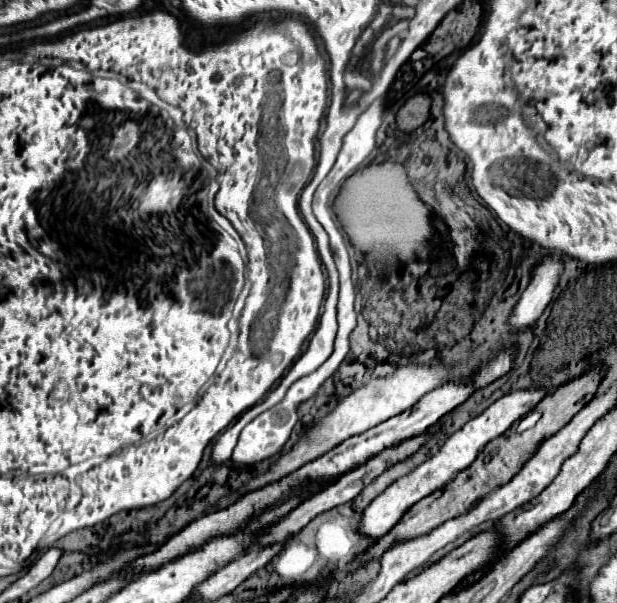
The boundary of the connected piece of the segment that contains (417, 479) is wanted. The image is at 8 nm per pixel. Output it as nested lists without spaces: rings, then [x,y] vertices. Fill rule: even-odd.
[[[531,388],[531,390],[509,392],[503,398],[499,398],[497,402],[493,402],[483,414],[479,414],[477,418],[473,418],[471,422],[467,422],[459,432],[451,434],[451,438],[445,442],[445,446],[435,456],[431,456],[427,462],[423,462],[419,468],[415,468],[409,476],[403,476],[397,482],[393,482],[391,488],[387,488],[381,496],[377,496],[367,506],[367,510],[363,512],[363,520],[361,520],[359,532],[363,532],[365,536],[371,536],[371,538],[385,536],[403,518],[403,514],[415,502],[419,502],[427,494],[443,488],[447,482],[451,482],[457,472],[461,472],[463,468],[467,468],[475,460],[475,456],[483,450],[483,446],[487,442],[491,442],[495,436],[501,436],[507,428],[511,428],[511,424],[515,420],[519,420],[521,416],[525,416],[527,412],[531,412],[531,408],[535,408],[537,402],[543,396],[545,396],[545,392],[541,388]]]

